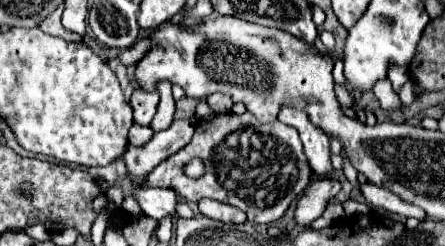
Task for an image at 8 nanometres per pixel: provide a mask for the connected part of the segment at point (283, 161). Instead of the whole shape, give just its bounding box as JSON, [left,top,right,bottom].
[142,112,312,224]

